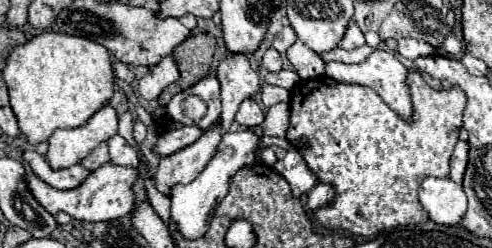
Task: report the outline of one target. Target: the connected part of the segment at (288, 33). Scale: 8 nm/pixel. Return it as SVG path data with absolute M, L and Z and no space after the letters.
M285 26L285 28L275 36L275 40L273 40L273 48L279 50L281 54L285 54L287 48L289 48L295 40L297 40L297 36L295 36L293 28L291 28L291 26Z

